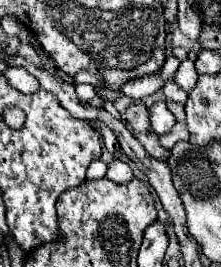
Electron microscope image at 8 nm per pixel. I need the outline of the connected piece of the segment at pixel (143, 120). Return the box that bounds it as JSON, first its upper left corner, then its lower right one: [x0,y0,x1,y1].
[125,102,151,134]

